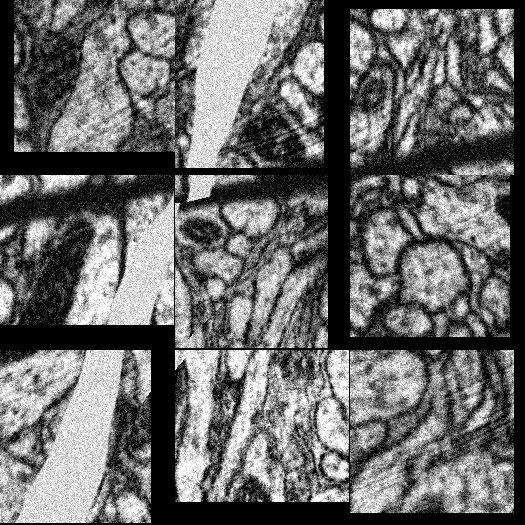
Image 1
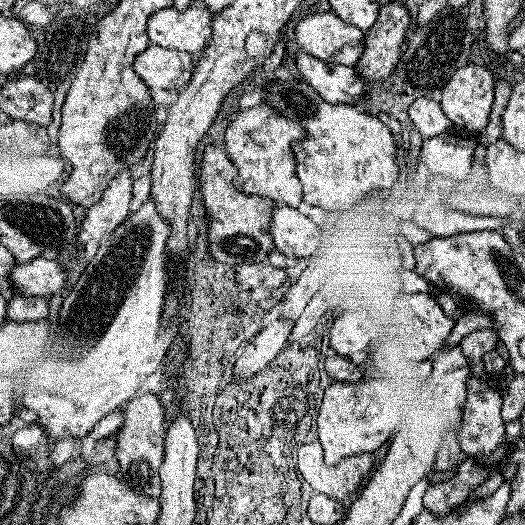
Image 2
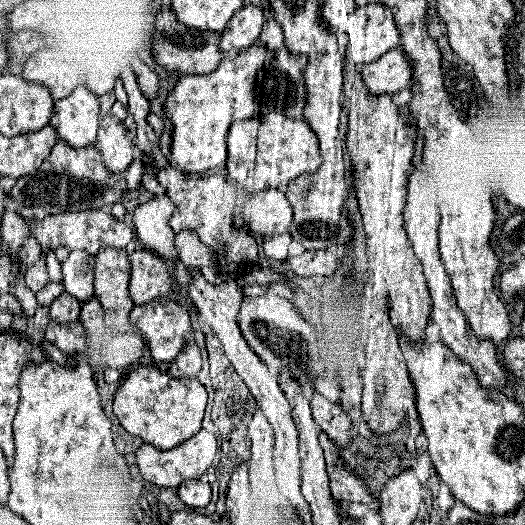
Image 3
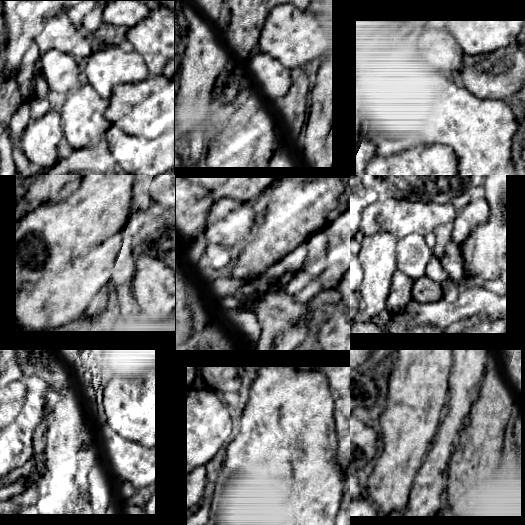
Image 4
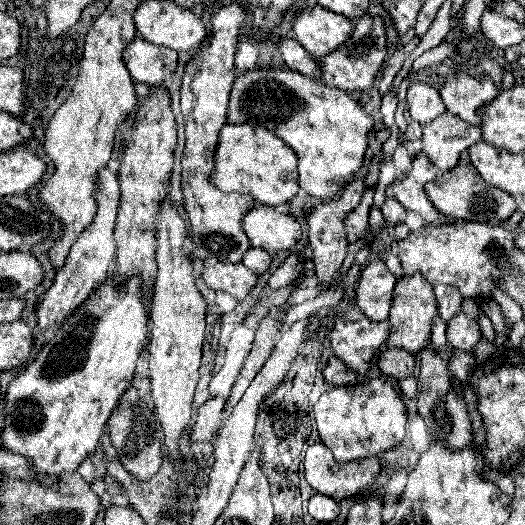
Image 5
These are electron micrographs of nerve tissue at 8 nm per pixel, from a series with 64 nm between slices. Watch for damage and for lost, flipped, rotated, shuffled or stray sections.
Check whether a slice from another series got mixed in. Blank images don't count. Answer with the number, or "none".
none

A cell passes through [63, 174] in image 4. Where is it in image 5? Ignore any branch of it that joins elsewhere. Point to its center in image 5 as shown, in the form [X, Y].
[461, 194]

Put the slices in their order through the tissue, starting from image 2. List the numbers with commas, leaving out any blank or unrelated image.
2, 1, 5, 3, 4

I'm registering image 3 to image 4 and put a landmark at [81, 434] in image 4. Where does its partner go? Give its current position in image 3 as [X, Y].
[274, 462]

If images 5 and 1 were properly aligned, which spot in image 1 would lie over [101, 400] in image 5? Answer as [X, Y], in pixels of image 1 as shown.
[48, 383]

